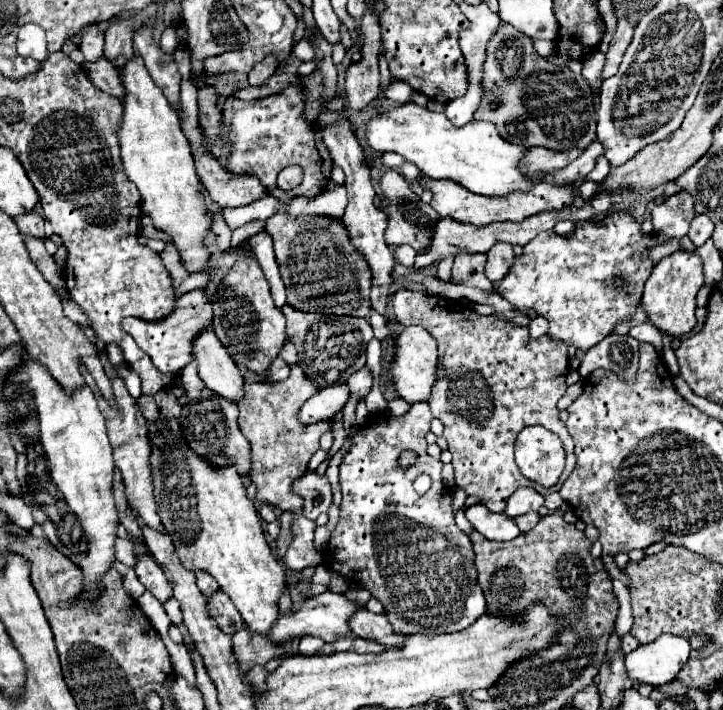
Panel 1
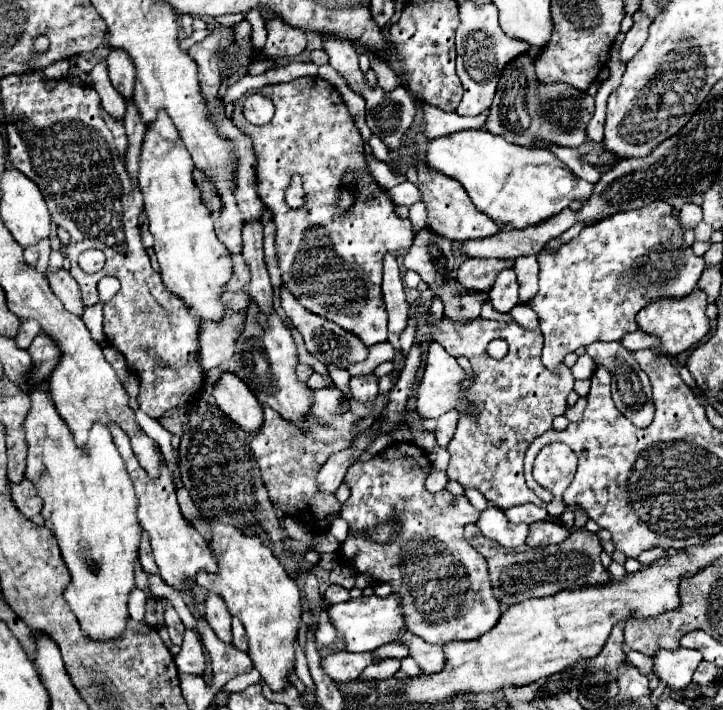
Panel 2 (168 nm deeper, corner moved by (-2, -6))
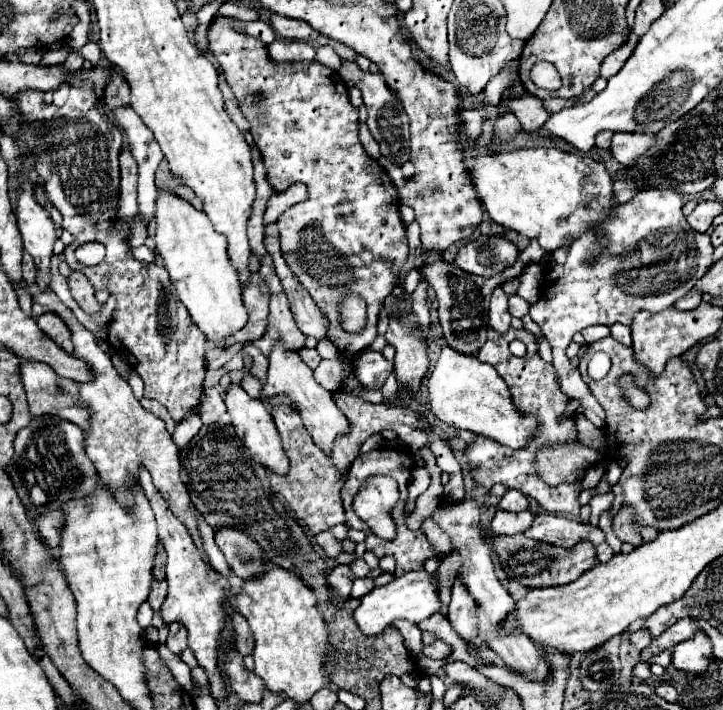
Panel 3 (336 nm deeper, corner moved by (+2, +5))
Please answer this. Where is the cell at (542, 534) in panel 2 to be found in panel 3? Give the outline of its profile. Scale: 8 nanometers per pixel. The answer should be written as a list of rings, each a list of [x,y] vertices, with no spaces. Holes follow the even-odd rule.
[[[538,513],[532,525],[524,531],[524,535],[536,541],[546,541],[562,547],[574,547],[574,543],[580,539],[588,539],[594,545],[606,541],[606,535],[600,527],[584,525],[576,519],[568,519],[564,515],[552,515],[552,513]]]

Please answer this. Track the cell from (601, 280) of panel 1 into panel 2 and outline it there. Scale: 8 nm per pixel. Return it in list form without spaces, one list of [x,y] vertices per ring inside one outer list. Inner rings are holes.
[[[652,202],[640,210],[618,212],[596,224],[586,226],[572,242],[562,244],[556,252],[540,252],[540,292],[528,304],[540,322],[544,334],[542,362],[554,372],[566,354],[574,352],[578,346],[588,346],[596,340],[612,342],[620,340],[624,334],[638,330],[636,314],[646,306],[662,298],[686,298],[698,284],[706,262],[696,256],[690,246],[684,244],[680,220],[672,214],[668,202]]]

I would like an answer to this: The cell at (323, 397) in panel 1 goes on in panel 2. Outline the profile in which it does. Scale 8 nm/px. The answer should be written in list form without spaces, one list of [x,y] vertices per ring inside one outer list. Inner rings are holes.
[[[370,372],[368,376],[352,376],[352,396],[358,402],[370,402],[378,396],[378,380]]]

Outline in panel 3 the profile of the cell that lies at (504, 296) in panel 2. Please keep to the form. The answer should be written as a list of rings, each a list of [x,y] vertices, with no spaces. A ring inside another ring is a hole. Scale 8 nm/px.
[[[498,285],[492,293],[490,301],[490,327],[498,333],[504,333],[510,327],[510,313],[508,313],[508,295],[504,293],[502,285]]]

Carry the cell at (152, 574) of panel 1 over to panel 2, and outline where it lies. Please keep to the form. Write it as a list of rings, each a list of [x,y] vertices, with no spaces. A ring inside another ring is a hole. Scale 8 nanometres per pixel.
[[[164,600],[164,604],[166,604],[166,610],[164,610],[164,620],[166,620],[166,624],[168,624],[168,632],[170,632],[170,638],[172,638],[172,642],[176,644],[176,646],[180,646],[182,644],[182,638],[184,638],[184,624],[182,624],[182,620],[180,620],[180,616],[176,614],[176,610],[172,608],[172,604],[170,604],[170,600]]]

